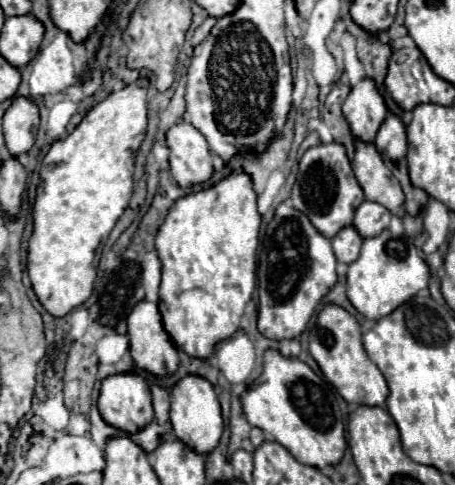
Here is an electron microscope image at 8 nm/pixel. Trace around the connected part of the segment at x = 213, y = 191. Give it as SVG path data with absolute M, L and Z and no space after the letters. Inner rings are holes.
M243 168L225 176L211 188L179 198L161 224L155 236L155 248L163 264L159 310L165 322L165 330L169 330L173 342L177 342L177 346L181 346L189 356L209 358L217 342L231 338L239 330L245 304L251 300L257 280L255 256L259 244L259 228L261 214L257 210L257 194L253 190L251 176Z

